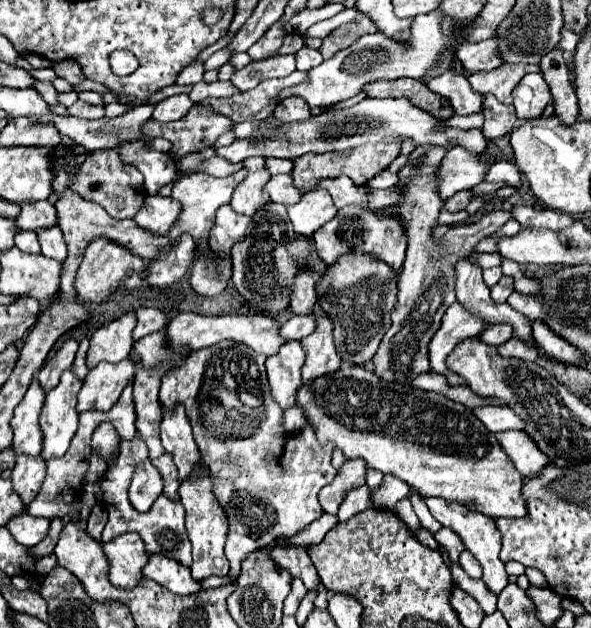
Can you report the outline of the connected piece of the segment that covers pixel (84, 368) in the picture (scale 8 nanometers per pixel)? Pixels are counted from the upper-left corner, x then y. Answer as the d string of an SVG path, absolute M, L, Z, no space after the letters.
M88 336L80 342L80 348L78 348L78 352L76 352L76 360L74 360L74 374L76 374L76 378L84 378L86 376L86 372L90 370L88 368L88 364L86 364L86 352L88 352L88 346L90 346L90 340L88 340Z

